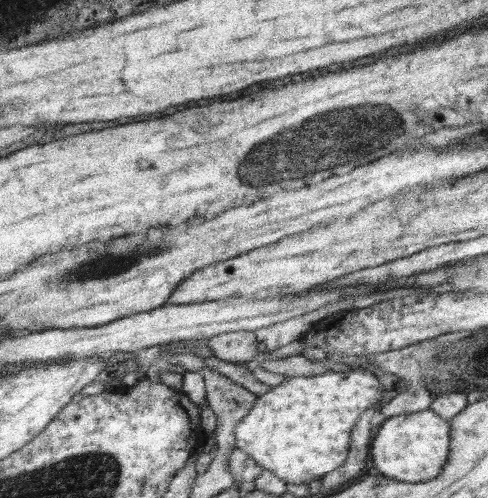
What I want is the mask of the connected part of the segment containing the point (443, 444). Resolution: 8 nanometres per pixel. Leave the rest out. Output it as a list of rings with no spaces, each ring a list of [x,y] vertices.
[[[430,409],[387,417],[369,444],[372,472],[401,482],[423,482],[435,478],[449,454],[449,422]]]

